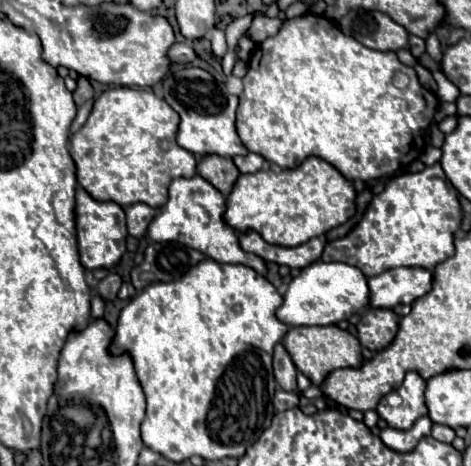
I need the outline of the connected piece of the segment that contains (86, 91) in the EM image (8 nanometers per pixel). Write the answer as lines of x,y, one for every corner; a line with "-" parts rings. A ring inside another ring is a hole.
78,77
76,83
78,85
74,89
74,101
76,101
76,105
82,105
84,101
88,101
94,95
94,89
92,89
92,85
90,85
90,81
86,77

